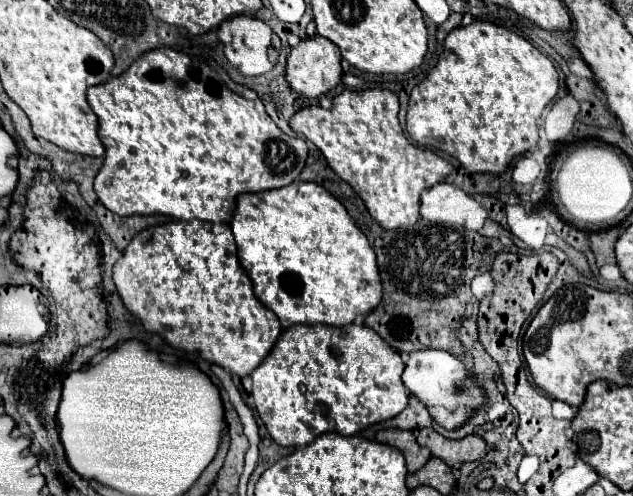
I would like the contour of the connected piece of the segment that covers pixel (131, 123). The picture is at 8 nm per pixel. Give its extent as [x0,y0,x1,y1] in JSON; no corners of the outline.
[86,48,308,222]

